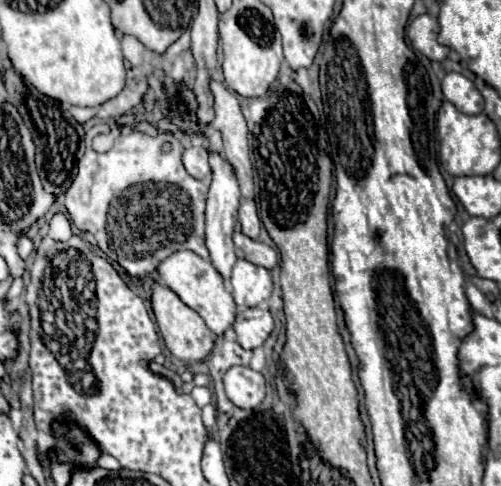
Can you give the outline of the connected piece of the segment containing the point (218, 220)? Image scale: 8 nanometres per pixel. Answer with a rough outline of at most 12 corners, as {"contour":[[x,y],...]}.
{"contour":[[209,152],[207,250],[231,278],[239,186],[233,168]]}

